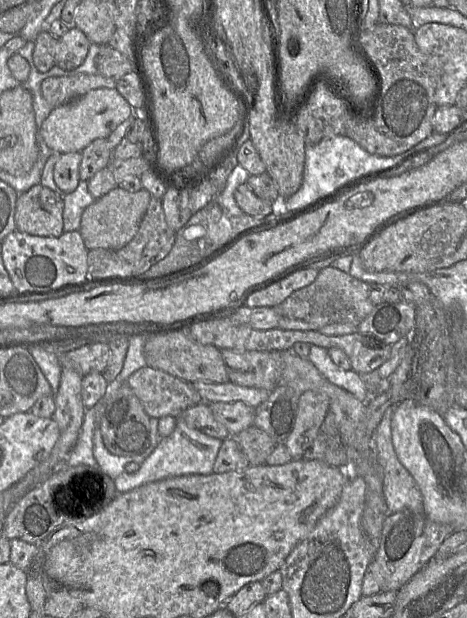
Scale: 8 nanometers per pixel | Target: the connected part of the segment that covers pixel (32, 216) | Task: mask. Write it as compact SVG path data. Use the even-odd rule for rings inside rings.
M42 184L18 194L16 230L30 235L59 237L63 232L63 198Z

